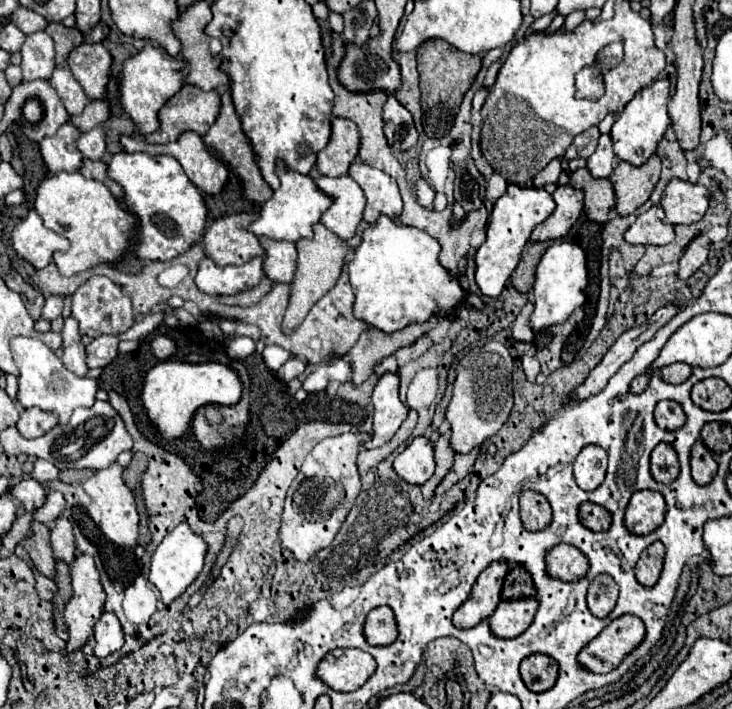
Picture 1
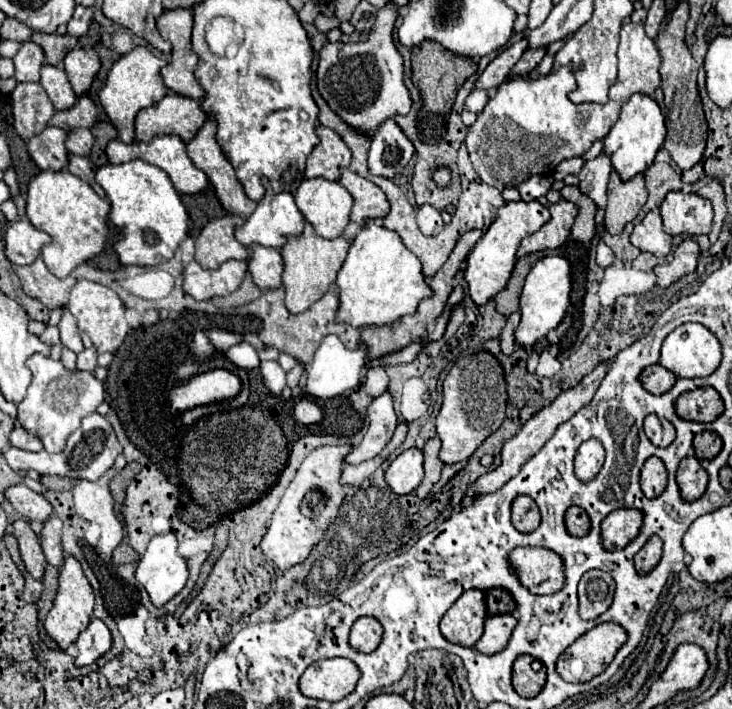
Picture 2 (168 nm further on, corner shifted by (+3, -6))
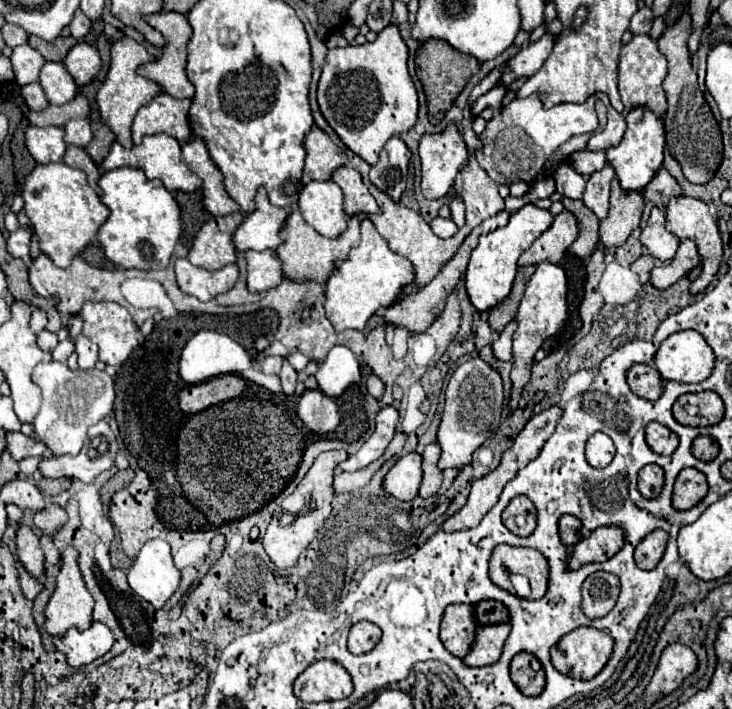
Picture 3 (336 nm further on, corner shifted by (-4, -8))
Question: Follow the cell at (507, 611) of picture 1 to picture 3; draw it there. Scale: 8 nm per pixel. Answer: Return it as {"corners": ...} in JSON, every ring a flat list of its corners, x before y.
{"corners":[[494,624,494,626,478,626,476,638,472,642,472,650,464,656,466,666,488,666,494,664,500,654,502,646,510,634,510,624]]}

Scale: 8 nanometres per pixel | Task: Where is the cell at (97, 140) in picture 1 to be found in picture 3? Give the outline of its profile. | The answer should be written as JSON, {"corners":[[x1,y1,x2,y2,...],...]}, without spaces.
{"corners":[[76,118,76,120,66,122,66,126,64,126,64,142,66,144,84,148,90,140,92,140,92,130,90,130,90,122,86,118]]}

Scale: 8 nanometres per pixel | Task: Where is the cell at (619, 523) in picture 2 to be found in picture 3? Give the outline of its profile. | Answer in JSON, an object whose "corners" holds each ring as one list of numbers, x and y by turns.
{"corners":[[616,526,598,528,586,534,568,552,568,570,578,570,584,564,606,562,624,546,624,532]]}

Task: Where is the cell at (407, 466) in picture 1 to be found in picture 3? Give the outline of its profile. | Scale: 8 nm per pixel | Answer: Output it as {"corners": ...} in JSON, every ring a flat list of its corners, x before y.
{"corners":[[412,452,402,458,388,470,384,476,382,488,398,500,412,500,418,494,418,486,422,480,422,456]]}

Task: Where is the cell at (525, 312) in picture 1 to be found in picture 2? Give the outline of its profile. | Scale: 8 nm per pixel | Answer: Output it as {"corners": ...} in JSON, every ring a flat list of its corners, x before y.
{"corners":[[513,312,509,318,507,318,507,324,505,324,505,328,503,328,503,332,501,332,501,350,503,350,503,354,511,354,513,350,515,350,515,330,517,330,517,324,519,324,519,320,521,320,521,314,519,312]]}

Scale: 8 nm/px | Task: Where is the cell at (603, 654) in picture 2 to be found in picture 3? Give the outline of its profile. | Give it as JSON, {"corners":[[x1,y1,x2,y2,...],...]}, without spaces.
{"corners":[[576,628,552,646,552,666,570,678,594,678,612,654,612,638,596,628]]}

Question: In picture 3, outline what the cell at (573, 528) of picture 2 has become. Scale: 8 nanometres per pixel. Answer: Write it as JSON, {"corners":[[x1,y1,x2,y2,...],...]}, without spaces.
{"corners":[[570,514,562,516,558,526,560,526,560,540,566,546,574,546,574,544,580,542,580,538,582,538,582,522,576,516,570,516]]}

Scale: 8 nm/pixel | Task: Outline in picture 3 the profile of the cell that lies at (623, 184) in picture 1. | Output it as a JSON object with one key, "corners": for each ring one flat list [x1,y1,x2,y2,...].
{"corners":[[612,180,610,212,600,222,600,242,604,248,618,248,626,242,634,228,640,224,644,208,644,196,640,192,624,192,618,180]]}

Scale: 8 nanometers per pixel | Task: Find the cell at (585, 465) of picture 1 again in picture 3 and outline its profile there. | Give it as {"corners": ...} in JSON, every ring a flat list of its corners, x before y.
{"corners":[[596,432,588,438,586,442,586,458,588,458,588,464,594,466,594,468,604,468,612,462,616,454,616,448,614,448,614,442,608,434,604,432]]}

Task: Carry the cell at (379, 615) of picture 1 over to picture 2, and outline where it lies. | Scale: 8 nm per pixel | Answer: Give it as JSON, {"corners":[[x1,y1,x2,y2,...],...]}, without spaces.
{"corners":[[363,616,353,624,349,644,357,652,369,654,369,652,373,652,377,648,377,644,381,644,381,636,383,636,381,622,377,618,373,618,373,616]]}

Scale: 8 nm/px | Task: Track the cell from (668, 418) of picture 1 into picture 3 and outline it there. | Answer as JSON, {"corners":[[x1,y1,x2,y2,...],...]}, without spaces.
{"corners":[[650,422,646,426,646,444,656,454,668,456,668,454,672,454,678,448,678,436,672,430,668,430,666,426,662,426,658,422]]}

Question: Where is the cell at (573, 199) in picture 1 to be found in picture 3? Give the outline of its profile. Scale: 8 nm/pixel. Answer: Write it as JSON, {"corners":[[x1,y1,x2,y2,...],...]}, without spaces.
{"corners":[[564,210,554,218,552,226,536,242,532,242,532,246,520,256,518,266,532,266,540,262,558,264,568,246,576,240,576,236,578,236,576,218]]}

